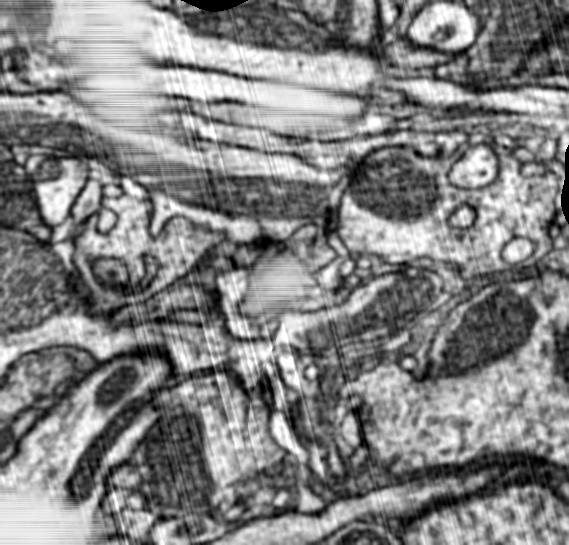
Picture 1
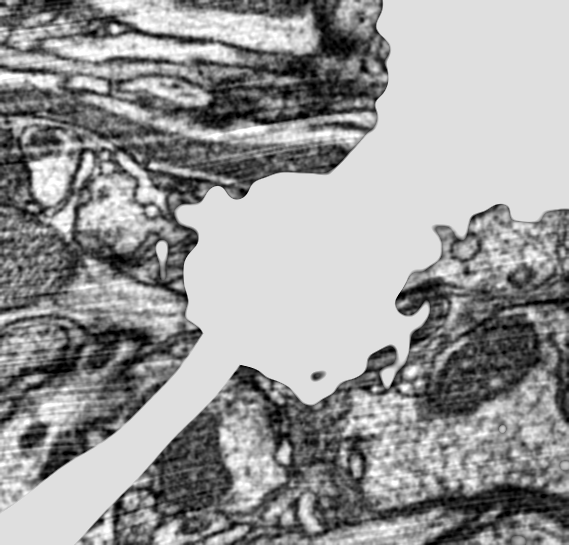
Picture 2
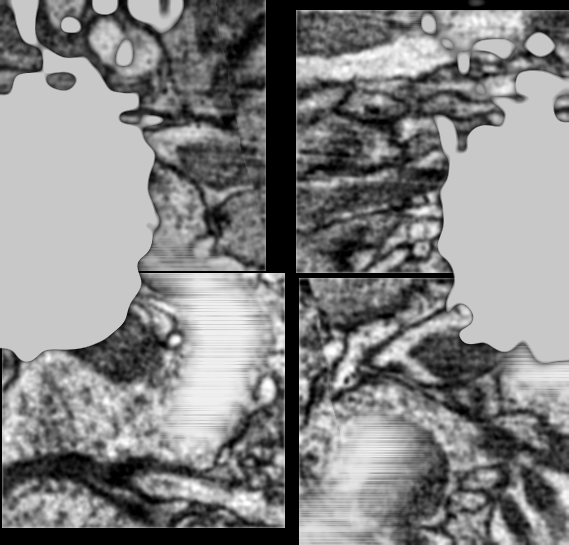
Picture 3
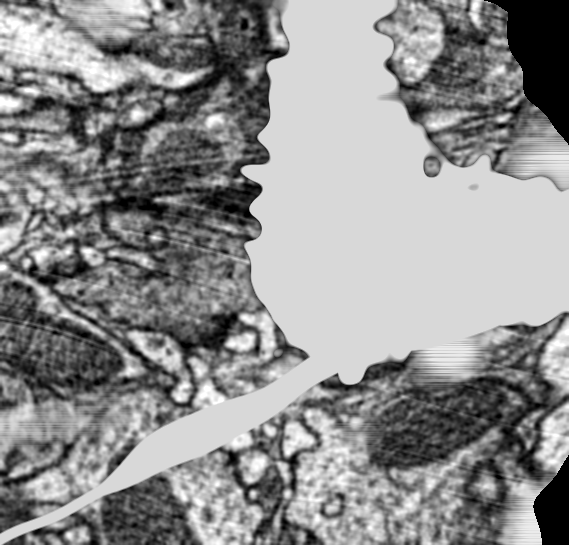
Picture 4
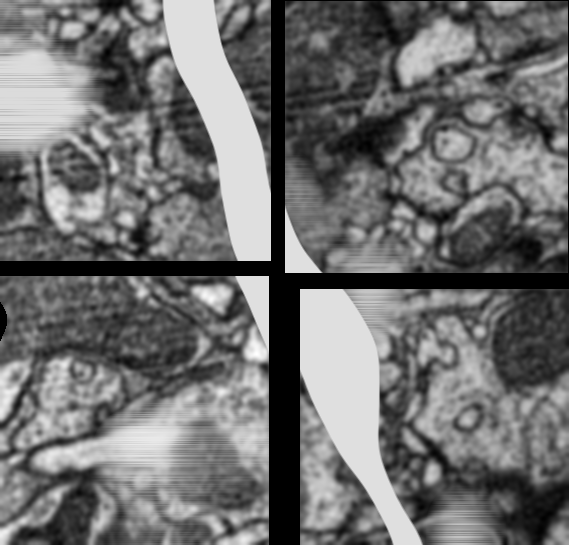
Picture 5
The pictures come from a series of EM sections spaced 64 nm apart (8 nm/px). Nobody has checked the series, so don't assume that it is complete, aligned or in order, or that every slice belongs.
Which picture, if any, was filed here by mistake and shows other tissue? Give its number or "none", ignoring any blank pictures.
none

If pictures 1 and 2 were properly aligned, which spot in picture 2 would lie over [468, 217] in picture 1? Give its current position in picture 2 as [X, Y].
[472, 244]

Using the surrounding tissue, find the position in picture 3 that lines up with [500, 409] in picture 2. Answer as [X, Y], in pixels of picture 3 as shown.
[76, 366]

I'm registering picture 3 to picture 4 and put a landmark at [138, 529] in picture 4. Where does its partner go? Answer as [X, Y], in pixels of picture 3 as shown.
[416, 485]

